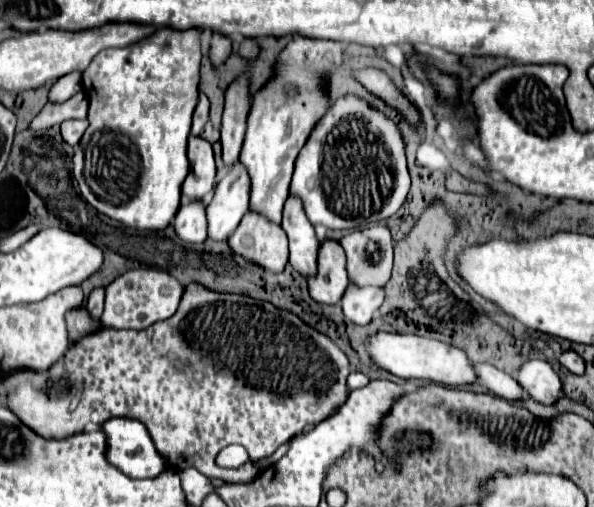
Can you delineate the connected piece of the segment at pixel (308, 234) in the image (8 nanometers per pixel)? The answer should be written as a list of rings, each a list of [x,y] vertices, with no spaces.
[[[288,196],[284,204],[282,228],[290,240],[290,264],[304,276],[314,276],[316,272],[316,256],[320,248],[320,240],[314,234],[314,226],[306,218],[302,200],[298,196]]]

